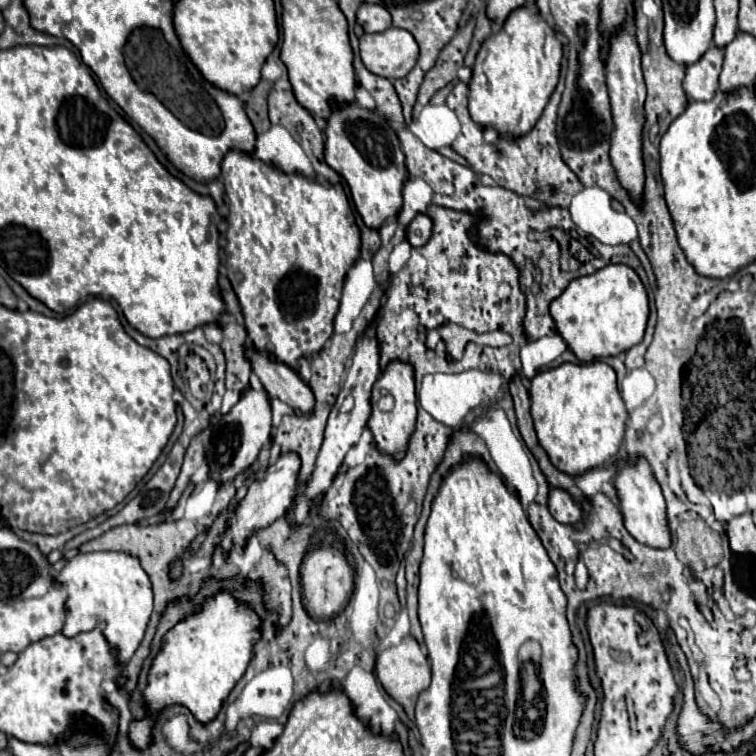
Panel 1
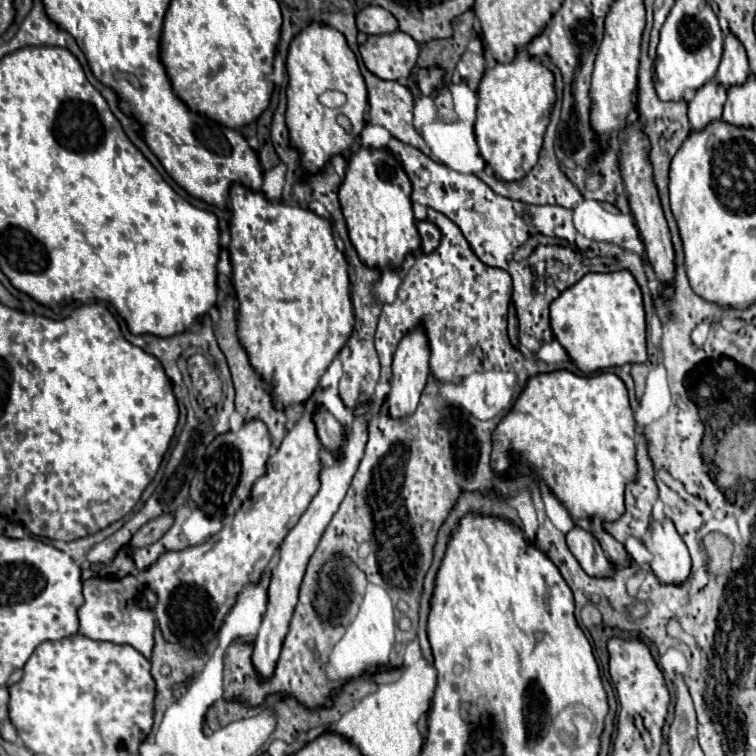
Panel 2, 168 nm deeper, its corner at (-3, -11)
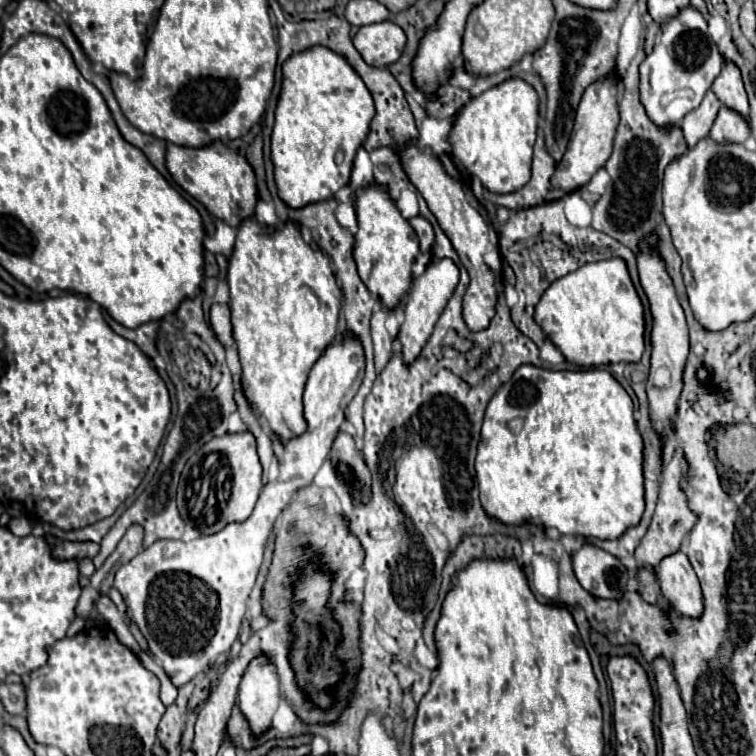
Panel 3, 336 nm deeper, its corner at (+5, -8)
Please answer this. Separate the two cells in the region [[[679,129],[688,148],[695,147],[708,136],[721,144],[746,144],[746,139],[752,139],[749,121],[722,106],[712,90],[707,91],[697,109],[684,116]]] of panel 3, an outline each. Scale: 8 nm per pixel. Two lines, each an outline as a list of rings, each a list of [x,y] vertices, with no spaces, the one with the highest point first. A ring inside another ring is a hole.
[[[712,90],[705,94],[700,106],[684,116],[679,125],[688,148],[695,147],[702,138],[708,137],[711,126],[718,116],[722,102]]]
[[[723,106],[711,126],[709,137],[721,144],[746,144],[746,139],[752,139],[749,121]]]

